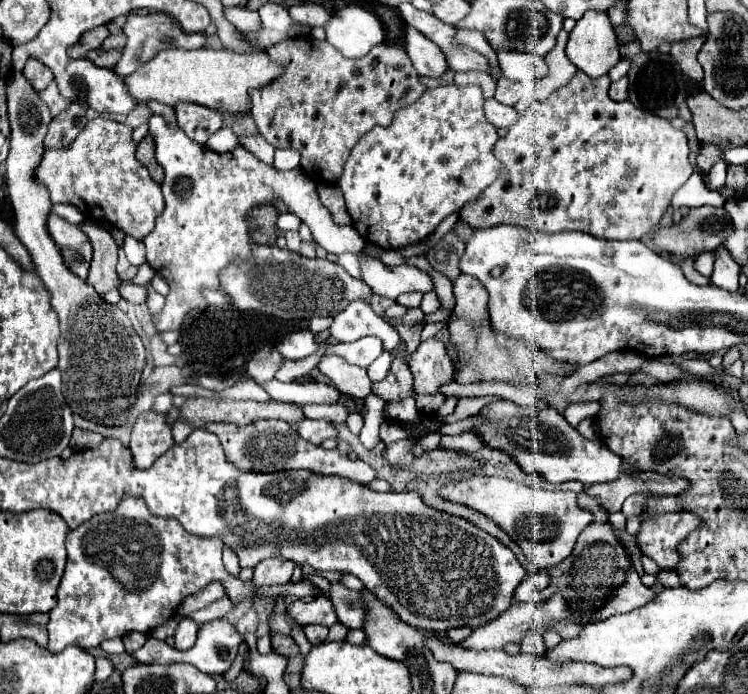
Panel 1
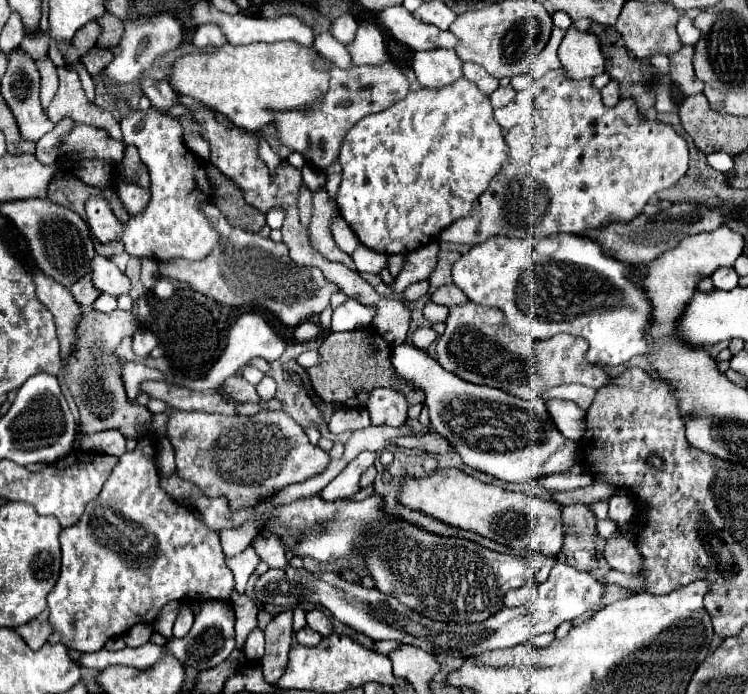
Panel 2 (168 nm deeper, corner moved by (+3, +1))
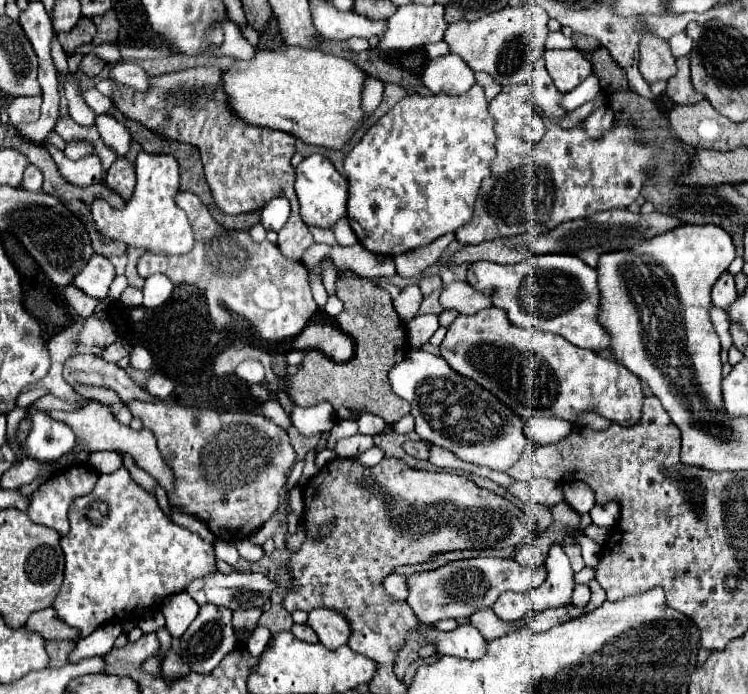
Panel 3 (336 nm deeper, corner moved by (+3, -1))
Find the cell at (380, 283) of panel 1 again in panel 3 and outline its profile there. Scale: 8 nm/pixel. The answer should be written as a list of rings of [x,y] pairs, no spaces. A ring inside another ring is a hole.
[[[454,282],[442,290],[440,304],[444,310],[458,310],[460,314],[476,314],[492,306],[492,300],[484,294],[474,292],[466,282]]]

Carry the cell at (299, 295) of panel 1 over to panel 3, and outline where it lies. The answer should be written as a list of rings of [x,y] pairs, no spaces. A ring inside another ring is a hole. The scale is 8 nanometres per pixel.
[[[180,192],[176,204],[186,212],[194,234],[194,252],[186,256],[166,256],[166,254],[142,254],[138,260],[138,274],[148,278],[156,272],[166,274],[174,284],[190,284],[206,292],[208,302],[220,304],[230,312],[236,312],[250,320],[252,328],[266,340],[284,340],[298,336],[312,314],[316,312],[316,302],[312,298],[312,288],[308,282],[308,270],[302,264],[294,264],[284,258],[276,244],[252,242],[248,232],[224,230],[192,192]]]

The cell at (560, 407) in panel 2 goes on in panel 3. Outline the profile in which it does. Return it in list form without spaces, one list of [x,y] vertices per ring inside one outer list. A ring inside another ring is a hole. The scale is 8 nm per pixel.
[[[534,416],[526,422],[526,436],[534,440],[534,444],[556,444],[564,440],[572,432],[574,424],[566,418],[558,416]]]

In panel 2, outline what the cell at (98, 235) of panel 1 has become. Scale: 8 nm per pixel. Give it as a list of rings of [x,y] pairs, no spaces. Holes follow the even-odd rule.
[[[86,274],[84,278],[80,278],[80,280],[70,288],[70,292],[74,294],[76,302],[78,302],[80,306],[84,306],[84,308],[88,308],[88,306],[98,298],[98,294],[100,294],[100,292],[94,288],[94,284],[92,284],[90,274]]]

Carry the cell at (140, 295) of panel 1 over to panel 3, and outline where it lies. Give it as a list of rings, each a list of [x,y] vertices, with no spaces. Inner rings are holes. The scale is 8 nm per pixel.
[[[94,254],[88,260],[86,268],[74,278],[74,286],[92,298],[106,298],[114,278],[116,278],[116,270],[110,264],[110,260],[106,256]]]

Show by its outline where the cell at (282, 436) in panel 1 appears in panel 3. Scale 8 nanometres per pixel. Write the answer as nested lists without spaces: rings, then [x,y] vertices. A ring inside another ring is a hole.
[[[130,402],[128,406],[134,418],[142,418],[144,428],[154,432],[162,458],[174,470],[176,490],[168,496],[170,504],[202,518],[218,538],[228,542],[244,540],[254,532],[254,528],[258,528],[258,524],[266,522],[276,512],[280,490],[288,472],[296,464],[296,450],[292,448],[290,436],[284,428],[274,424],[270,418],[250,412],[216,412],[164,402]]]

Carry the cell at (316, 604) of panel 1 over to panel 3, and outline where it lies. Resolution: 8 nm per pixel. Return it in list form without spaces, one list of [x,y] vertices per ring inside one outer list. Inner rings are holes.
[[[330,608],[312,610],[308,616],[308,626],[312,626],[326,648],[336,650],[348,642],[348,624],[344,622],[344,616],[332,612]]]

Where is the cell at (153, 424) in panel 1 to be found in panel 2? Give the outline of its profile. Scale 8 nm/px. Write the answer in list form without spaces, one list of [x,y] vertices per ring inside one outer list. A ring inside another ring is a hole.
[[[140,438],[138,440],[138,446],[132,454],[124,454],[120,456],[112,476],[106,480],[106,484],[102,486],[102,492],[98,494],[98,498],[94,498],[90,504],[86,504],[86,510],[84,514],[80,516],[80,520],[76,524],[72,524],[70,528],[64,528],[60,532],[60,538],[62,538],[62,570],[60,570],[60,578],[54,586],[54,590],[48,594],[48,610],[50,610],[50,626],[54,628],[54,634],[50,636],[48,642],[60,642],[64,644],[66,648],[72,648],[72,650],[78,650],[78,652],[96,652],[96,650],[102,650],[106,640],[110,638],[116,638],[116,636],[122,636],[126,630],[130,630],[134,624],[152,624],[154,618],[158,616],[158,612],[162,610],[162,606],[166,606],[168,602],[172,600],[228,600],[230,598],[230,592],[234,588],[234,578],[232,578],[232,572],[230,568],[226,566],[224,562],[224,552],[220,548],[220,540],[218,540],[218,532],[214,530],[206,530],[206,526],[200,524],[200,520],[190,512],[186,510],[184,506],[180,506],[178,502],[174,502],[166,492],[160,490],[160,484],[158,484],[158,474],[156,474],[156,462],[154,462],[154,456],[156,456],[156,448],[154,448],[154,442],[150,438]],[[106,510],[114,510],[116,514],[122,514],[122,520],[124,524],[124,532],[120,530],[120,524],[122,522],[104,522],[106,516],[104,512]]]

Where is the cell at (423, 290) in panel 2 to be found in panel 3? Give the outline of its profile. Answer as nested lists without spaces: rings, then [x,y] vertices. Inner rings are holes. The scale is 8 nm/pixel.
[[[424,276],[424,278],[420,278],[420,282],[418,282],[418,286],[420,286],[420,290],[422,290],[422,296],[428,296],[428,294],[432,294],[434,290],[440,290],[442,288],[442,280],[440,280],[440,276]]]

